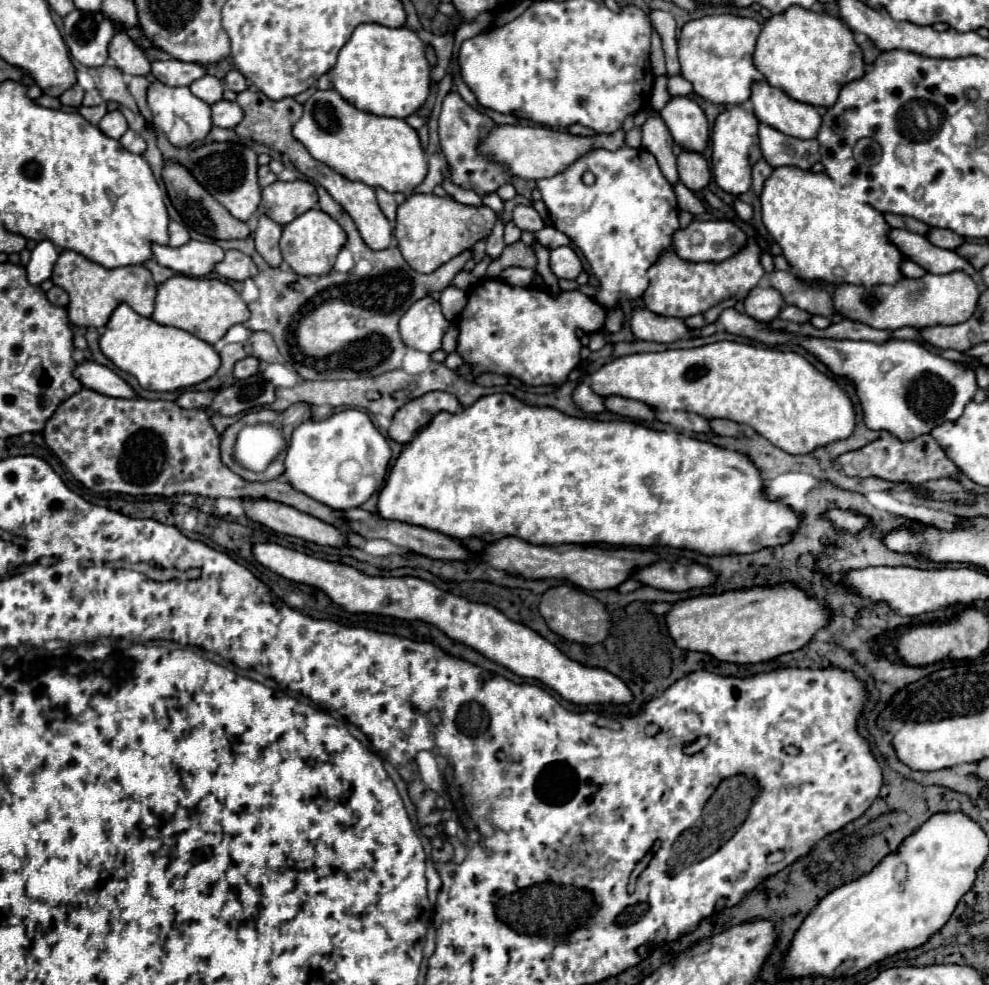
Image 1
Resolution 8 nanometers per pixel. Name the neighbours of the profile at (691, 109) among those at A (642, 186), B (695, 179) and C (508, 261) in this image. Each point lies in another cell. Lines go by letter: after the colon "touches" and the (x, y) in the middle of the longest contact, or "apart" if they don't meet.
A: apart
B: touches (692, 150)
C: apart

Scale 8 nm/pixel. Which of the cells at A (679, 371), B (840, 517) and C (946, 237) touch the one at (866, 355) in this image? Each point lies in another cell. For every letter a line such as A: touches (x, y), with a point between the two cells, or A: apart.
A: touches (765, 344)
B: apart
C: apart

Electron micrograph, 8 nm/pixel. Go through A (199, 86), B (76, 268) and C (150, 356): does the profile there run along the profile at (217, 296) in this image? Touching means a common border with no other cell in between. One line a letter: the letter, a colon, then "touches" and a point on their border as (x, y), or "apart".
A: apart
B: touches (154, 301)
C: touches (182, 330)

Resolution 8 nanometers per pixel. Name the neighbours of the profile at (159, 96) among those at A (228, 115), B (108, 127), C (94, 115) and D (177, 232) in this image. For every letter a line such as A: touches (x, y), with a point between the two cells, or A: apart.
A: touches (211, 116)
B: apart
C: apart
D: apart

